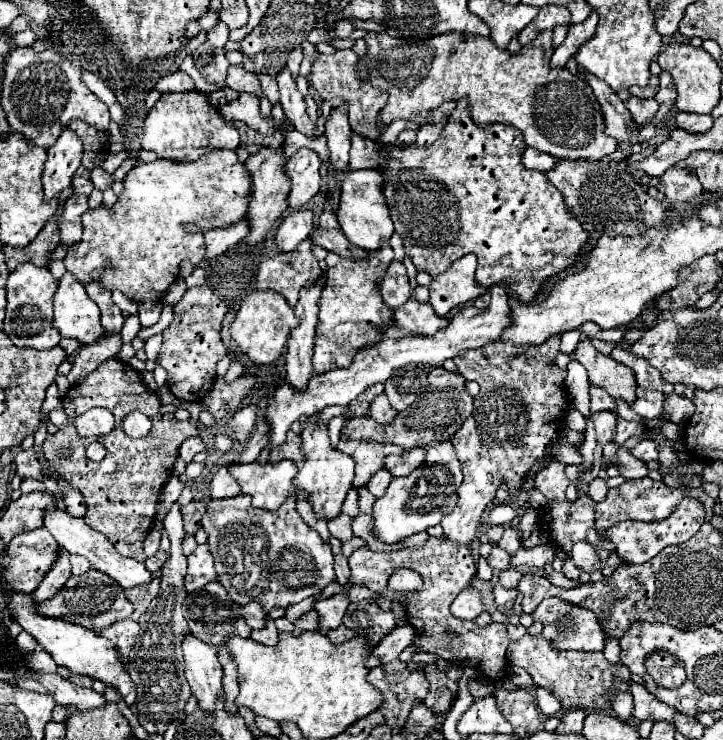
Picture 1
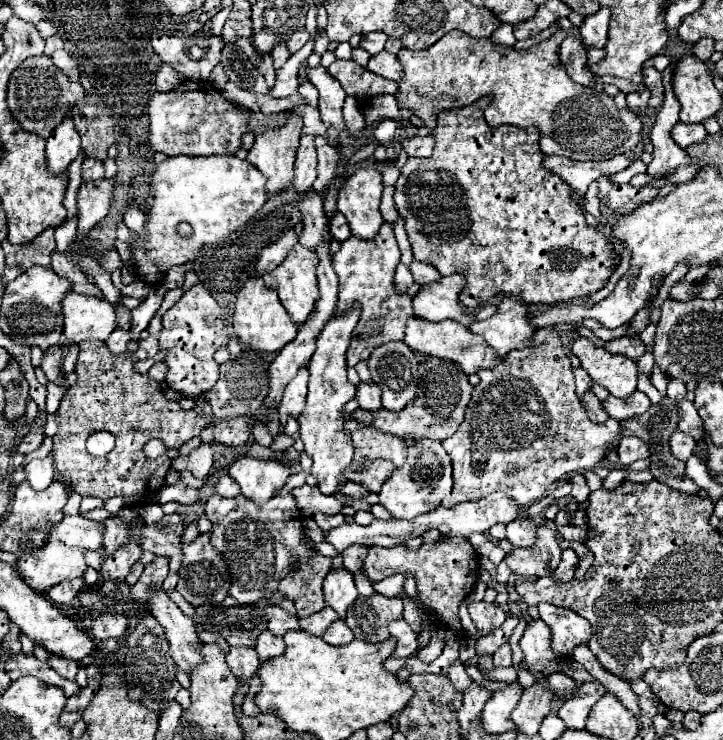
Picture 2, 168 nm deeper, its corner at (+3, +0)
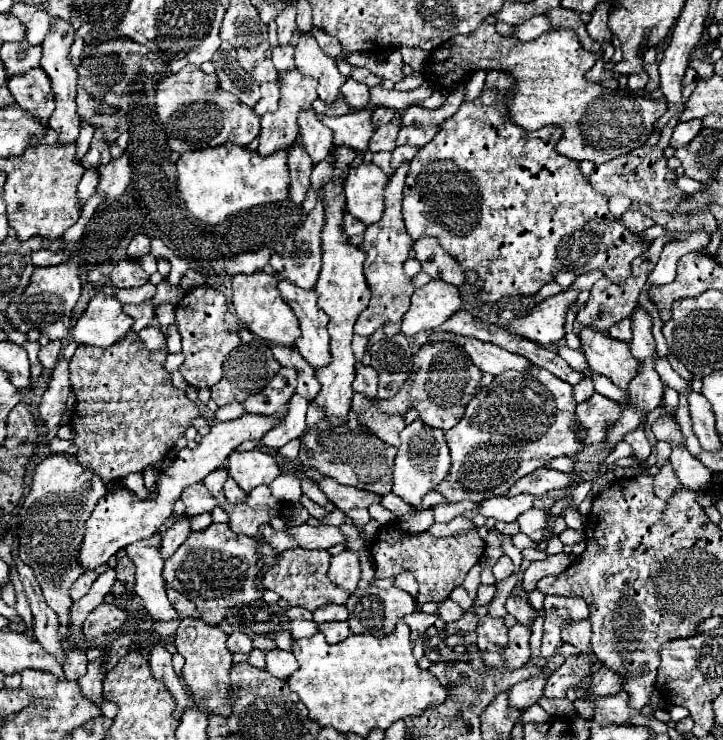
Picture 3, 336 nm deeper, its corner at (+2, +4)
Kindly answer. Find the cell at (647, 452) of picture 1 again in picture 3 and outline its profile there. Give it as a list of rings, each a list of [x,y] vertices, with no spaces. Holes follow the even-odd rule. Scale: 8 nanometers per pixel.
[[[639,426],[637,430],[633,430],[633,432],[629,432],[627,436],[625,436],[625,442],[627,444],[631,444],[633,446],[633,450],[635,450],[635,454],[639,456],[639,458],[649,458],[649,454],[651,454],[651,446],[649,446],[649,442],[647,442],[647,436],[645,436],[645,430]]]

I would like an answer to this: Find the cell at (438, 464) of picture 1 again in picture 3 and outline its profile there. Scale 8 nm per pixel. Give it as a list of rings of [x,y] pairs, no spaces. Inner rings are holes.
[[[419,418],[415,422],[411,422],[403,432],[401,432],[401,446],[397,450],[395,456],[395,468],[393,468],[393,492],[403,498],[407,504],[411,506],[419,506],[423,496],[433,490],[449,472],[449,464],[451,464],[451,456],[449,456],[449,448],[445,444],[445,436],[443,430],[437,428],[429,428],[425,422],[421,422]]]

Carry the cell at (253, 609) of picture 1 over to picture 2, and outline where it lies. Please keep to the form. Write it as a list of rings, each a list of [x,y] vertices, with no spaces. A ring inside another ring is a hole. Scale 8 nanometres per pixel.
[[[266,606],[268,630],[276,636],[284,636],[286,630],[298,630],[298,618],[288,616],[280,606]]]

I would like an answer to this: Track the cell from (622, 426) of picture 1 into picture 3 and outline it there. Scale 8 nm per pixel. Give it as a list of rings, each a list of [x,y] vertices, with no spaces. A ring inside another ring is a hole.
[[[531,366],[529,372],[511,370],[497,376],[469,402],[465,416],[445,432],[451,468],[435,490],[449,502],[505,496],[511,484],[543,468],[547,460],[583,450],[583,442],[573,432],[577,404],[567,396],[573,396],[573,388],[537,366]]]

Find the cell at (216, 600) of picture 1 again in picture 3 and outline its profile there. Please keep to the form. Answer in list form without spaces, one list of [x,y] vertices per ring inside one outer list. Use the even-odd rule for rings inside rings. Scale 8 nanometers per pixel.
[[[263,600],[239,604],[227,612],[227,620],[235,630],[245,632],[253,640],[253,648],[263,652],[293,648],[293,636],[289,636],[289,628],[285,628],[289,616],[279,604],[267,604]]]

